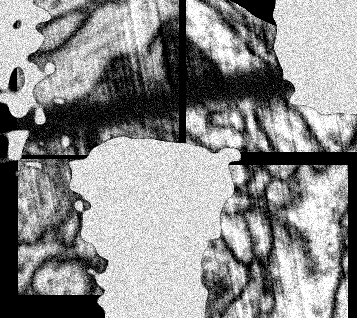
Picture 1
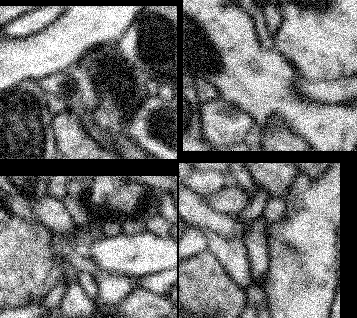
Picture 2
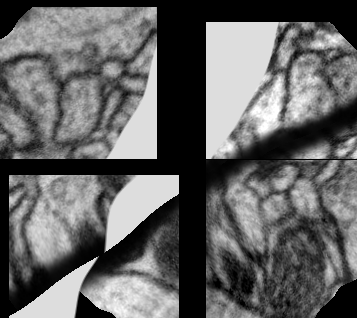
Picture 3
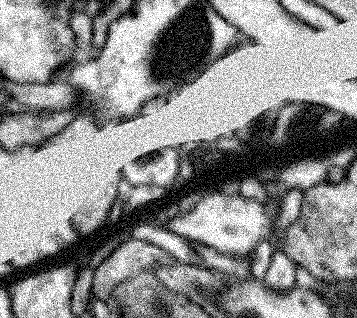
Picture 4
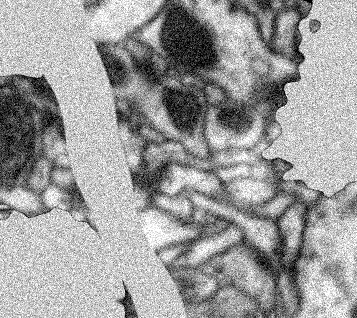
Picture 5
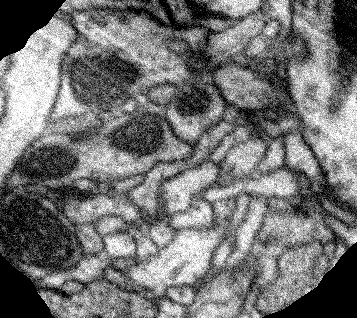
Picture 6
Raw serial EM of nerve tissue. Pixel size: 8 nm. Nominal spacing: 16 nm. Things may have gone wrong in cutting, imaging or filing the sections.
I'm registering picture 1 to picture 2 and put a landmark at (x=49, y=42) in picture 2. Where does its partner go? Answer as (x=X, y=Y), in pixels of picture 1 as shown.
(x=74, y=57)

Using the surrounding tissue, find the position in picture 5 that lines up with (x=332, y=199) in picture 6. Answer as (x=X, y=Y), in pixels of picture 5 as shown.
(x=289, y=280)

